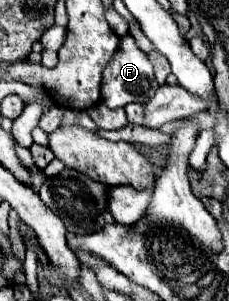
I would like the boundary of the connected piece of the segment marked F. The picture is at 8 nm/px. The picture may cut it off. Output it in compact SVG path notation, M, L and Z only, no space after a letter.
M131 35L121 37L121 47L115 51L113 59L109 61L109 67L103 71L103 81L101 81L101 99L109 109L125 107L127 103L147 103L155 91L157 91L157 81L153 75L153 65L147 59L147 55L135 45L135 39Z

